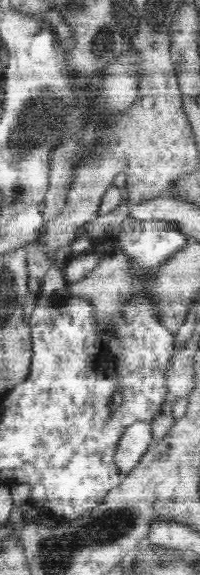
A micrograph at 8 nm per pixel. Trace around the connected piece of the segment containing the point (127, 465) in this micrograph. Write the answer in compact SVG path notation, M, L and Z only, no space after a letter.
M135 421L125 429L123 435L119 438L118 447L115 453L115 462L120 469L120 473L127 475L142 458L142 455L153 445L153 436L150 421Z

